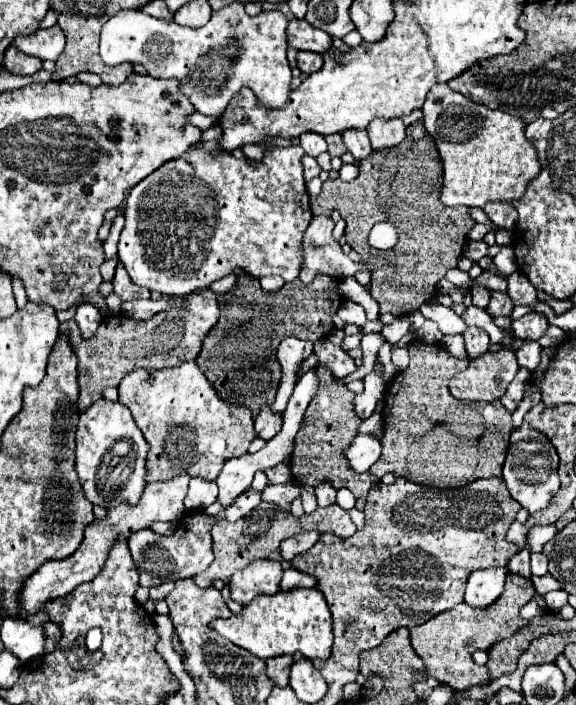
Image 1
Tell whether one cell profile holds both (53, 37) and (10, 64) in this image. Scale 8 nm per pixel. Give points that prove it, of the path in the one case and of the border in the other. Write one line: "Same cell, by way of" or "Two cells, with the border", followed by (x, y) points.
Two cells, with the border (13, 45), (16, 46), (19, 50), (22, 50), (25, 54), (40, 58), (43, 61)

